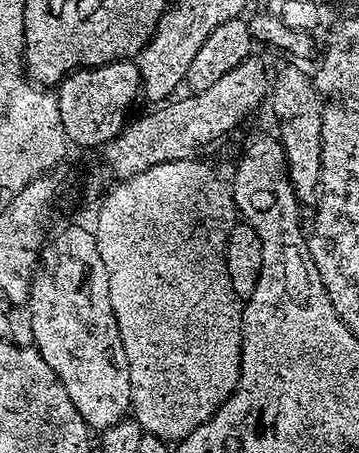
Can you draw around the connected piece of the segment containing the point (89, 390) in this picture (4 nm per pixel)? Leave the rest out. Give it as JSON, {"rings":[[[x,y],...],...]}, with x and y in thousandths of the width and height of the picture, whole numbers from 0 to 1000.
{"rings":[[[231,512],[159,517],[120,545],[95,620],[84,634],[84,733],[95,740],[92,766],[145,808],[156,834],[189,861],[201,896],[223,905],[223,923],[256,949],[323,940],[354,925],[368,901],[368,852],[357,781],[345,781],[345,755],[334,755],[334,728],[312,667],[301,649],[301,600],[290,596],[290,570],[273,558],[273,528],[242,525]]]}

